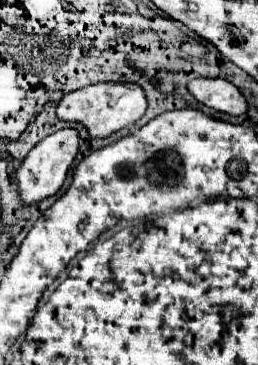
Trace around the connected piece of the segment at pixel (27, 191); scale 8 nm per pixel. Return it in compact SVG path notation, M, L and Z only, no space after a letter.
M62 128L62 130L46 136L44 140L40 140L40 144L36 144L28 152L26 160L16 170L16 178L20 184L20 196L22 196L24 204L34 204L34 202L40 202L48 196L54 196L64 186L68 170L72 168L74 158L78 154L78 148L80 148L78 130L76 128Z

